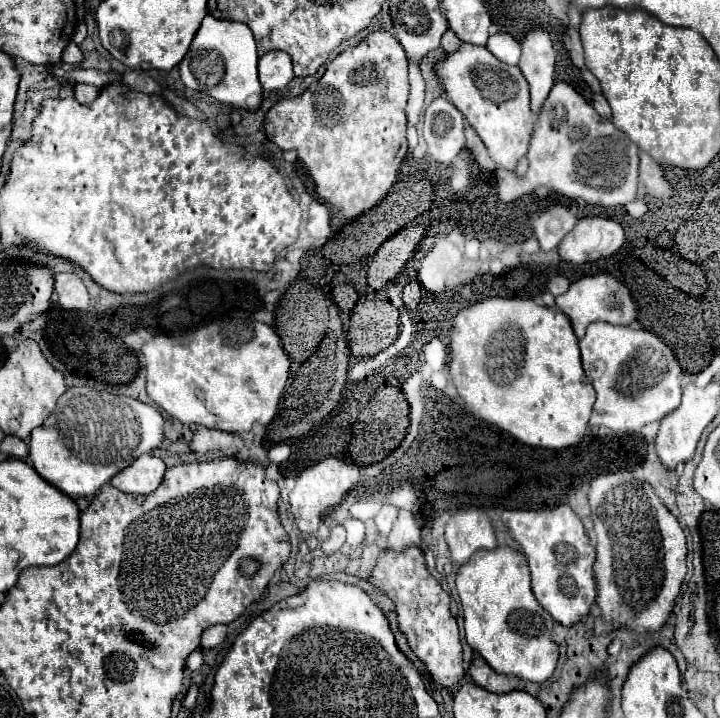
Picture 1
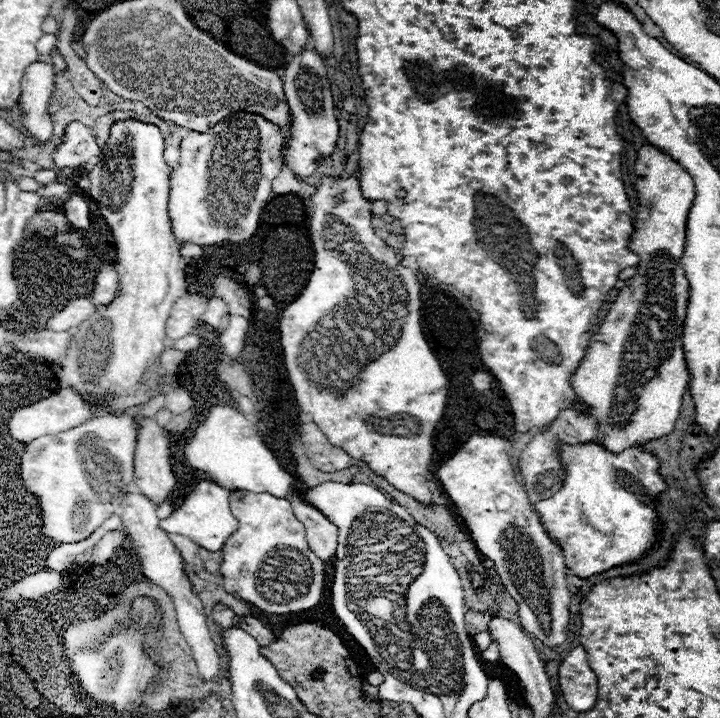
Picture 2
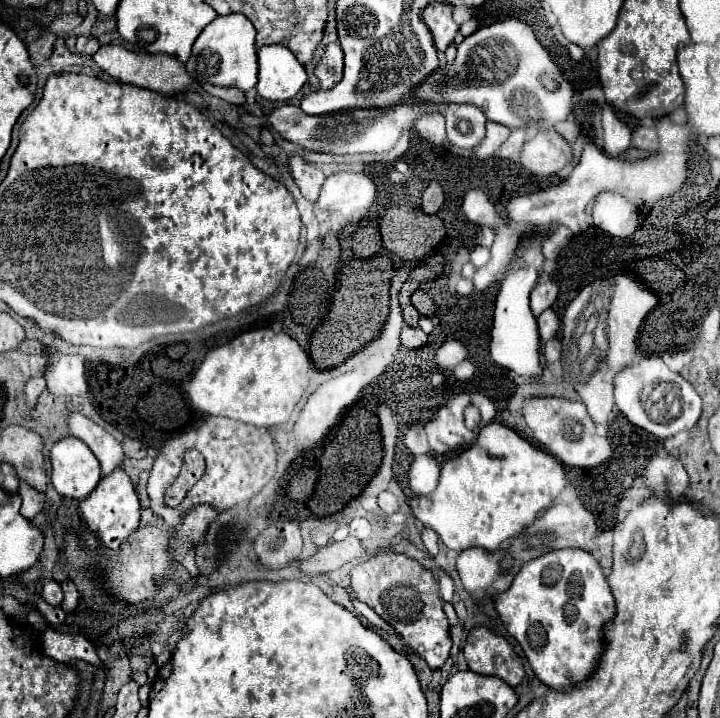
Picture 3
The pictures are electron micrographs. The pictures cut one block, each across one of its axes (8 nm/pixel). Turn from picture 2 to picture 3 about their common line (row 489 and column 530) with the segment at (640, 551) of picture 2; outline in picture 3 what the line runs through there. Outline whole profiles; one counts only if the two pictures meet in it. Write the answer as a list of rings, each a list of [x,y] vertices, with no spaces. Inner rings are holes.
[[[582,548],[552,550],[526,562],[512,580],[512,586],[504,594],[494,596],[494,606],[510,636],[516,638],[516,642],[522,646],[536,676],[546,686],[556,690],[570,688],[590,676],[602,652],[602,626],[614,614],[614,598],[610,594],[610,586],[594,556]]]

